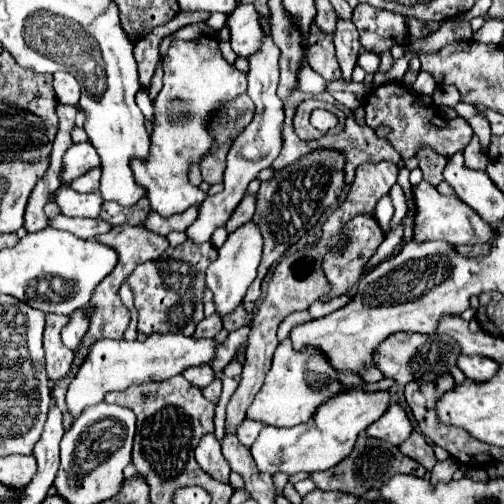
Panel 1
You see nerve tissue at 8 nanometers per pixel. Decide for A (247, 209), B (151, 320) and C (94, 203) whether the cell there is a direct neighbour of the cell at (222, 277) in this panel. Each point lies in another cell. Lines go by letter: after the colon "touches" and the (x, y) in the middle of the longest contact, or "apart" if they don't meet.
A: touches (240, 226)
B: touches (207, 267)
C: apart

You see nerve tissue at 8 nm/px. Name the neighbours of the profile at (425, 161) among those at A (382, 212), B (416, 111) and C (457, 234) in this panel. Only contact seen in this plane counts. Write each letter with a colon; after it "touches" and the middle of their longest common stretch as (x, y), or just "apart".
A: apart
B: touches (431, 150)
C: touches (430, 183)

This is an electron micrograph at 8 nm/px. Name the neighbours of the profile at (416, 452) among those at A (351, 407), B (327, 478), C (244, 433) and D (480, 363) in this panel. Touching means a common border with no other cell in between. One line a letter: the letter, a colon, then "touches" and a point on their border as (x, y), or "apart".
A: apart
B: touches (413, 459)
C: apart
D: apart

